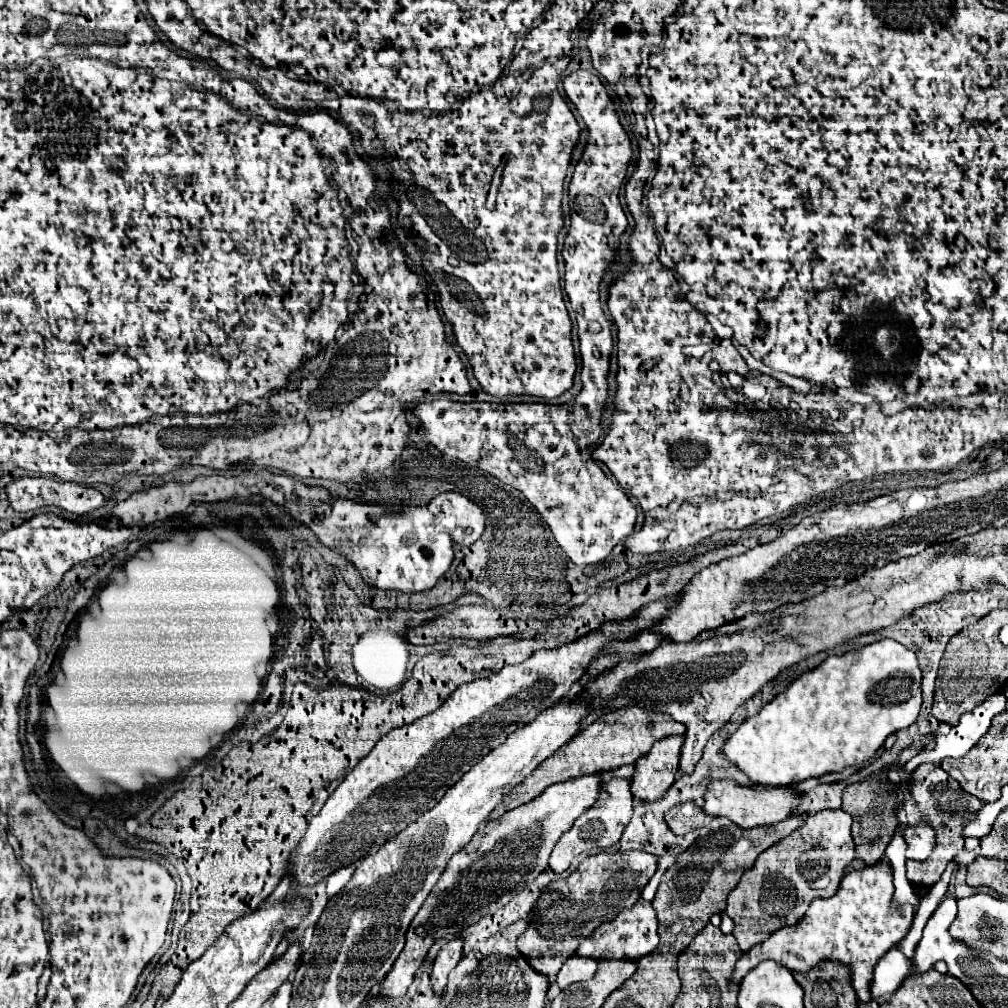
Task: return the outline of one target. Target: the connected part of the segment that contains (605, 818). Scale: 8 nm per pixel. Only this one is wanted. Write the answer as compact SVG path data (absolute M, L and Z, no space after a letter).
M609 778L609 782L605 782L605 790L601 792L601 802L597 802L593 810L587 810L585 814L581 814L581 818L577 818L573 828L559 838L549 860L549 870L555 874L561 874L569 868L571 860L581 852L595 850L595 848L603 850L617 844L631 816L633 816L633 794L629 790L629 782L623 778Z

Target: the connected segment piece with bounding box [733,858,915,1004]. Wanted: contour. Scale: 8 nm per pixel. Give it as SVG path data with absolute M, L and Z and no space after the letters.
M887 858L875 864L849 872L835 896L815 898L805 916L793 924L771 934L769 940L743 952L733 970L733 982L741 982L743 976L763 960L777 960L789 966L791 972L809 972L823 960L835 960L851 970L851 986L859 1002L871 1002L871 978L877 960L905 938L911 928L915 908L911 904L893 906L893 868Z

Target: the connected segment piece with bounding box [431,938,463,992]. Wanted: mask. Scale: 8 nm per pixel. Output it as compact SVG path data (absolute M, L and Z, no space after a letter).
M453 938L439 950L439 954L433 962L433 972L431 972L431 984L433 984L435 992L445 990L447 974L459 964L461 958L463 958L463 938Z

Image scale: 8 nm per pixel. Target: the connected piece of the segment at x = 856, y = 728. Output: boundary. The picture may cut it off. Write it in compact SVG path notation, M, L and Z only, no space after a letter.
M881 640L881 642L873 642L869 646L863 646L855 652L847 652L843 656L829 656L821 666L805 672L803 676L799 676L785 692L781 692L773 702L769 702L769 706L765 706L765 710L761 710L761 714L753 716L753 718L747 718L741 728L737 728L737 732L727 740L725 744L725 756L729 760L733 760L753 782L757 782L759 786L789 786L789 784L795 784L795 782L801 782L801 780L809 780L809 778L821 778L825 774L833 774L833 772L843 772L845 768L849 766L857 766L865 760L869 760L887 740L887 736L895 734L897 730L903 730L907 726L911 726L917 716L919 716L919 710L921 710L921 668L919 668L919 662L917 662L917 656L915 652L907 650L905 646L897 644L895 640Z

